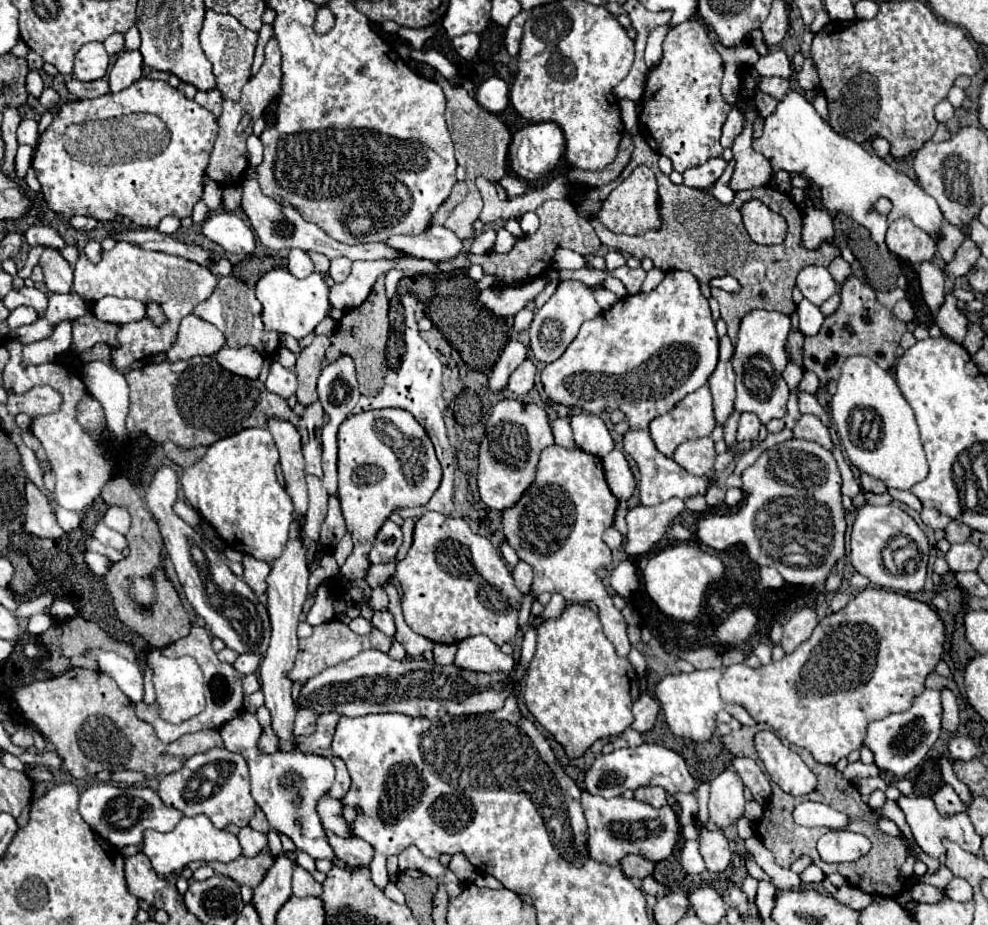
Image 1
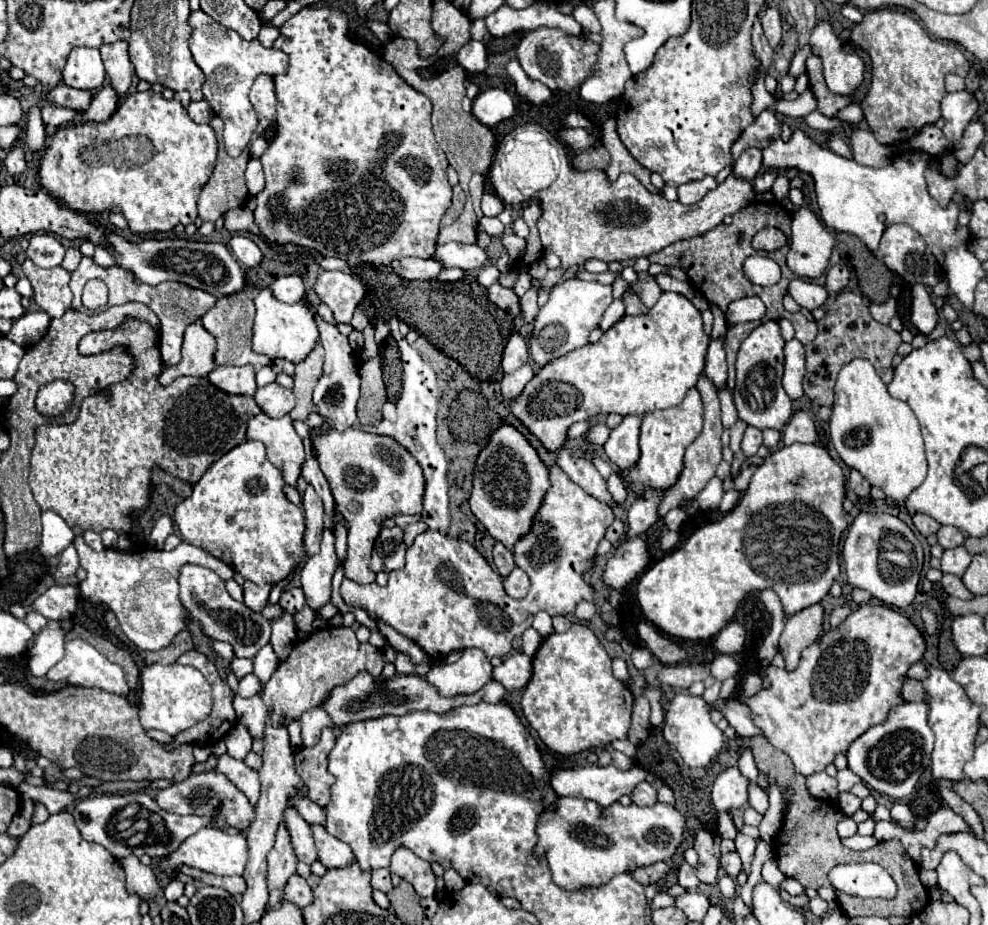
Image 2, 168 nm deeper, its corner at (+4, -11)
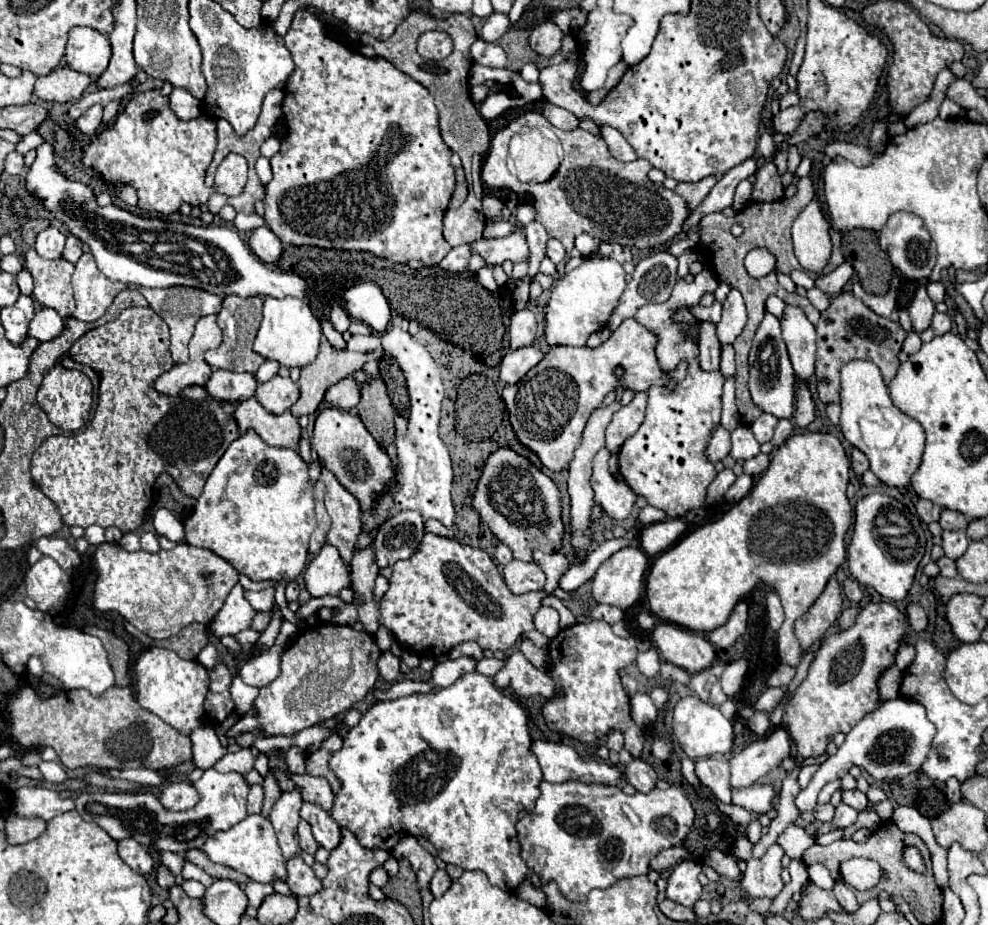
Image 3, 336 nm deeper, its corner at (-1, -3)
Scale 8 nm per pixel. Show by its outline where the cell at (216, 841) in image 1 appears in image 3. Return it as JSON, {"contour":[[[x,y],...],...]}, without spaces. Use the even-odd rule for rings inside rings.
{"contour":[[[248,816],[230,830],[216,832],[214,836],[208,836],[208,840],[202,846],[202,852],[216,864],[230,866],[242,874],[246,874],[250,880],[256,882],[272,882],[272,878],[286,880],[286,866],[282,860],[282,852],[278,848],[274,828],[270,828],[270,822],[264,816]]]}

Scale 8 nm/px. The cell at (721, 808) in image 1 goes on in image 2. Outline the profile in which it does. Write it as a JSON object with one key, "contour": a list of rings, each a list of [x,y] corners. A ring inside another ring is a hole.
{"contour":[[[737,766],[721,772],[713,784],[711,800],[715,810],[735,812],[749,798],[749,778],[745,778]]]}

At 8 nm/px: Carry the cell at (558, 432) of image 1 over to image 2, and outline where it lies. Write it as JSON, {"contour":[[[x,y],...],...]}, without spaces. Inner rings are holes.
{"contour":[[[561,448],[557,452],[557,466],[575,482],[579,484],[589,496],[593,496],[595,500],[615,508],[617,502],[611,498],[605,480],[601,478],[601,474],[597,472],[597,468],[593,468],[593,464],[585,458],[575,458],[567,448]]]}

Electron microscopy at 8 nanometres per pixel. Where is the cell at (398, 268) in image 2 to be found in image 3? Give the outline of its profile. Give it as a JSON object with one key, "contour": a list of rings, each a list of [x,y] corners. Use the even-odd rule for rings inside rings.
{"contour":[[[462,244],[462,246],[452,248],[452,250],[444,256],[444,260],[438,262],[438,266],[440,266],[442,270],[448,270],[448,272],[464,272],[468,260],[470,260],[470,248],[468,248],[468,244]]]}

